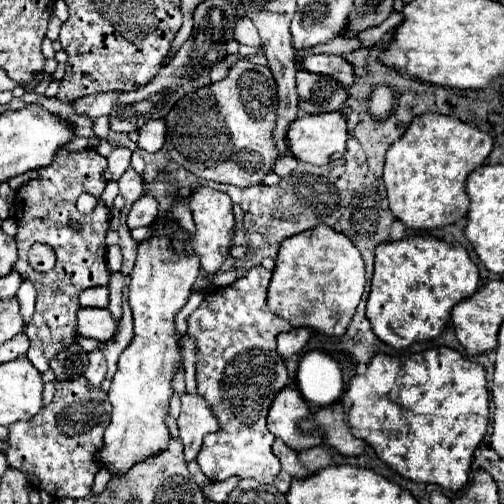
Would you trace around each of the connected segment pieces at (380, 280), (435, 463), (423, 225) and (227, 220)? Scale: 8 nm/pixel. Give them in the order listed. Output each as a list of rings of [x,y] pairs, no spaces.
[[[408,236],[398,242],[384,242],[376,248],[376,268],[370,298],[366,304],[366,316],[372,324],[374,334],[382,342],[402,350],[412,346],[414,342],[438,338],[450,320],[454,304],[472,296],[478,290],[478,284],[480,284],[478,266],[470,260],[468,250],[458,240],[444,242],[434,236]]]
[[[438,346],[422,354],[376,354],[368,364],[366,374],[352,378],[340,404],[344,406],[346,420],[350,416],[348,426],[352,434],[366,440],[378,458],[400,476],[458,492],[468,482],[474,450],[482,442],[488,428],[490,394],[486,388],[486,370],[478,362],[464,358],[458,350]]]
[[[420,114],[412,120],[400,140],[386,154],[384,182],[392,214],[412,230],[440,228],[458,222],[468,214],[470,198],[466,194],[466,176],[482,166],[492,152],[494,140],[458,120],[444,114]]]
[[[196,188],[196,192],[188,198],[188,206],[192,208],[194,222],[196,222],[196,234],[192,236],[190,244],[192,250],[200,256],[202,260],[202,270],[206,276],[214,274],[220,270],[224,264],[230,244],[232,244],[232,232],[234,232],[234,214],[232,214],[232,200],[228,194],[210,190],[210,188]]]

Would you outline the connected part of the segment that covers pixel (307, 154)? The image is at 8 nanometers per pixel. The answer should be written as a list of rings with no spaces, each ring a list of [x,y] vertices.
[[[330,112],[330,114],[304,114],[302,118],[296,118],[288,132],[288,148],[290,154],[302,162],[314,164],[314,166],[324,166],[334,160],[338,160],[344,150],[346,150],[346,118],[340,112]]]

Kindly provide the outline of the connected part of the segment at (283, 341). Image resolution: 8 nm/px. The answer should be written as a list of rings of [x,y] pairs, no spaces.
[[[292,328],[290,332],[284,332],[276,338],[278,342],[278,352],[284,358],[290,358],[292,354],[300,352],[304,348],[304,344],[310,340],[312,330],[310,328]]]

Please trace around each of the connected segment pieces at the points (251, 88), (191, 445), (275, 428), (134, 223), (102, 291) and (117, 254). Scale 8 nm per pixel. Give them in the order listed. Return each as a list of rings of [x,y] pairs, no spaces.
[[[240,66],[232,68],[228,78],[210,84],[206,88],[200,88],[198,92],[194,92],[194,96],[182,98],[166,116],[168,134],[164,148],[168,150],[174,162],[184,166],[188,172],[192,172],[198,178],[246,188],[260,184],[262,178],[272,170],[274,160],[278,158],[278,148],[272,142],[276,108],[278,108],[276,82],[268,66],[248,66],[248,68],[254,70],[242,70]]]
[[[182,394],[180,402],[182,414],[178,418],[178,428],[184,444],[184,456],[190,462],[198,456],[204,436],[218,430],[218,418],[200,394]]]
[[[286,386],[274,398],[270,412],[268,412],[268,430],[280,438],[286,446],[300,452],[306,448],[316,446],[316,438],[312,434],[302,434],[298,424],[310,414],[306,400],[296,388]]]
[[[142,196],[130,210],[128,214],[128,228],[138,228],[152,224],[158,216],[158,202],[152,196]]]
[[[96,286],[88,288],[80,294],[80,306],[96,306],[96,308],[106,308],[108,304],[108,288],[106,286]]]
[[[110,246],[108,248],[108,270],[114,274],[114,272],[120,272],[122,268],[122,250],[120,246]]]

